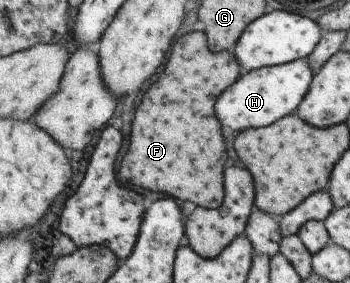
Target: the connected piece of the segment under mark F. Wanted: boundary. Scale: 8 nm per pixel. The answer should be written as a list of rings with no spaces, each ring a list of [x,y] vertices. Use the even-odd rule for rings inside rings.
[[[194,31],[176,38],[170,47],[168,61],[160,73],[160,77],[148,87],[146,95],[142,97],[134,119],[130,127],[130,139],[128,149],[120,161],[116,179],[124,185],[138,185],[144,189],[152,189],[158,193],[166,193],[176,199],[176,187],[178,187],[178,199],[192,201],[194,205],[216,209],[222,201],[222,165],[226,161],[226,147],[220,133],[220,123],[214,117],[214,103],[230,83],[234,83],[240,75],[240,66],[231,51],[208,51],[205,33]]]

